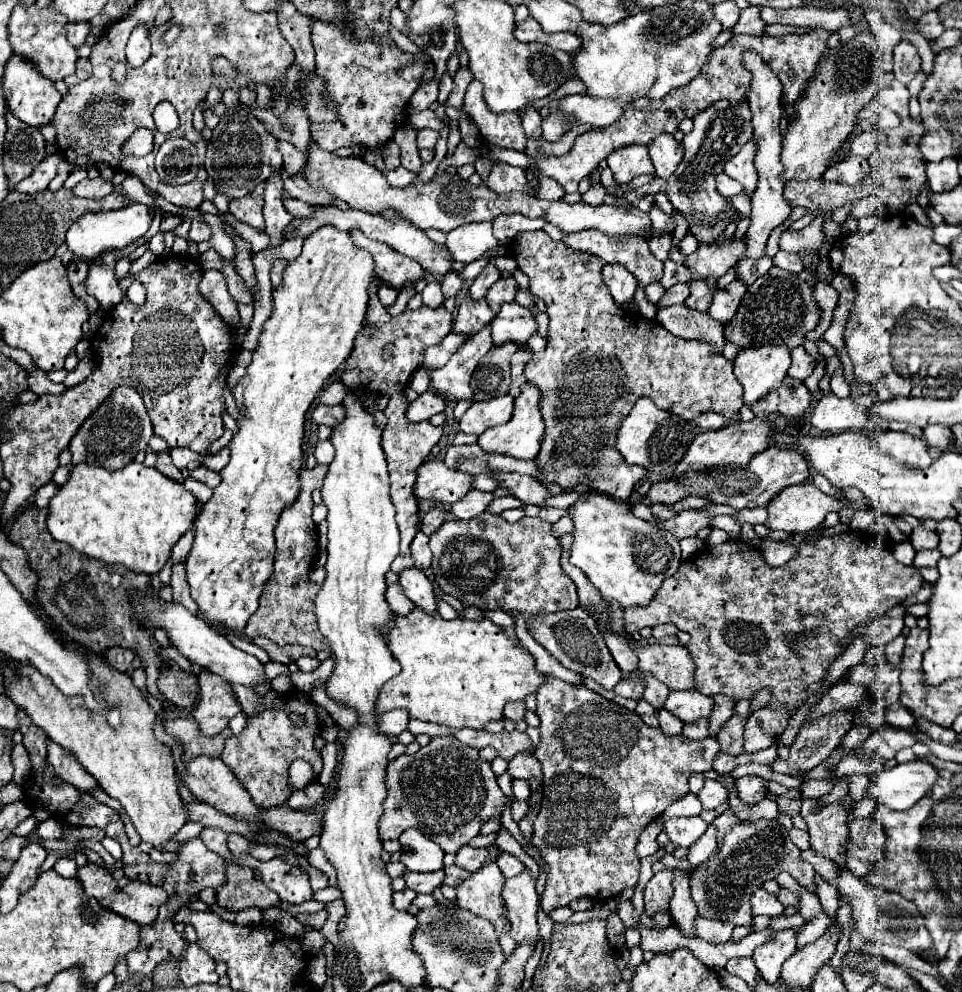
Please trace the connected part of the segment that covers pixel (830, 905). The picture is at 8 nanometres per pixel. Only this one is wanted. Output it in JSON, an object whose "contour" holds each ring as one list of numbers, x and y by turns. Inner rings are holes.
{"contour":[[816,874,816,894,822,902,824,912,832,914,834,922,836,922,836,910,838,910,838,894,834,886,828,886,828,882,824,882,824,878,820,878,820,874]]}

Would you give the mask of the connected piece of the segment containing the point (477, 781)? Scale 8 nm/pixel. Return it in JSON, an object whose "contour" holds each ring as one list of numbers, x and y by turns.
{"contour":[[436,736,414,756,402,754,394,758,388,764,386,788,388,798,380,820,380,838,396,840,404,830,416,828,450,854,456,854,478,836,482,824,492,816,500,816,510,802,500,790,490,762,478,756,478,748,464,746,454,736]]}

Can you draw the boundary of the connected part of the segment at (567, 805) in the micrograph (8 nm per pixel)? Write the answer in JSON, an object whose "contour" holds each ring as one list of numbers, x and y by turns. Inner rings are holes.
{"contour":[[548,678,536,696,542,738,534,756,540,760,544,772,544,800,534,820,532,846,540,850,550,868,542,894,542,908,548,914,552,908,568,906,576,898,600,900,602,896,602,900,608,900,636,886,640,872,636,842,640,832,674,800,688,794,688,778,694,772,712,768,720,744,716,738,692,742,682,734,666,736,660,728,646,726,636,712,602,698,586,686,574,686,556,678]]}

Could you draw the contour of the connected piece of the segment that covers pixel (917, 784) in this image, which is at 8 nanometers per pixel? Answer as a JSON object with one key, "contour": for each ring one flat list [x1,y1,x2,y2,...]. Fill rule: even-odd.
{"contour":[[904,762,870,776,866,796,890,810,908,810,932,790,938,770,928,762]]}

